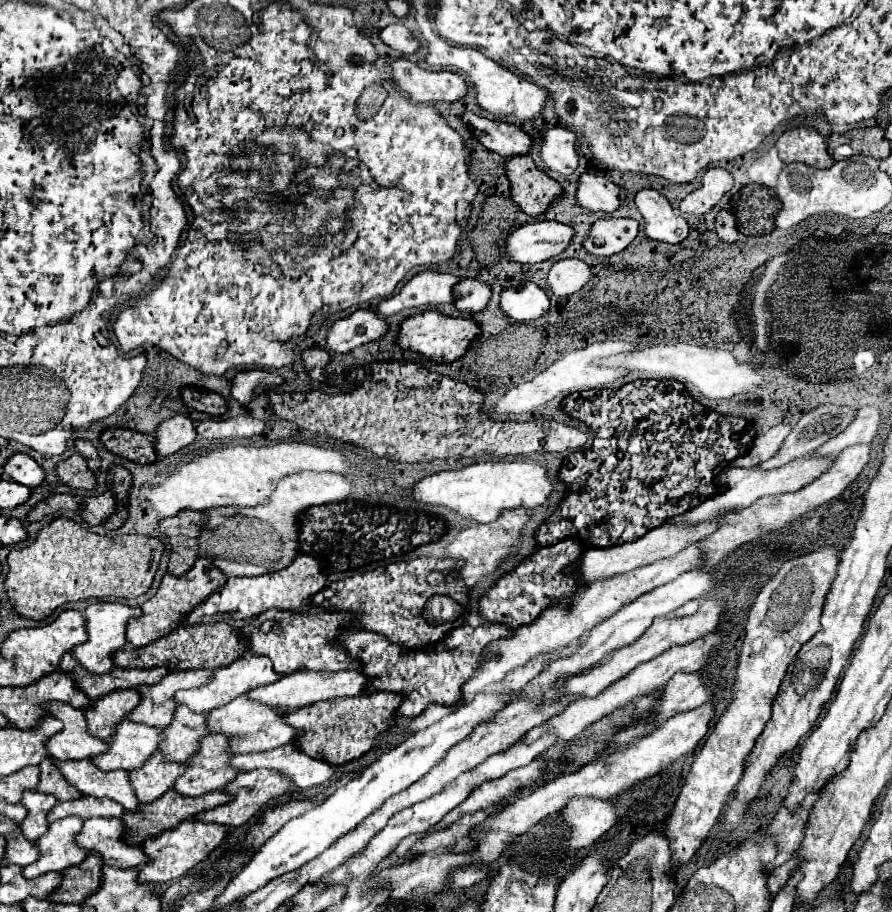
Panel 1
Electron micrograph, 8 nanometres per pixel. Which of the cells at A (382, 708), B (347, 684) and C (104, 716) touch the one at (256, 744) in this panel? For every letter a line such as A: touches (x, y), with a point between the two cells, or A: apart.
A: touches (292, 726)
B: touches (265, 704)
C: apart

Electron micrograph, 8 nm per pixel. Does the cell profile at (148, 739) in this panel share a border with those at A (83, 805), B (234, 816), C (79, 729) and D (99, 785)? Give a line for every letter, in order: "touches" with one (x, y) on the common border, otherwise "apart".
A: apart
B: apart
C: touches (104, 752)
D: touches (108, 770)

